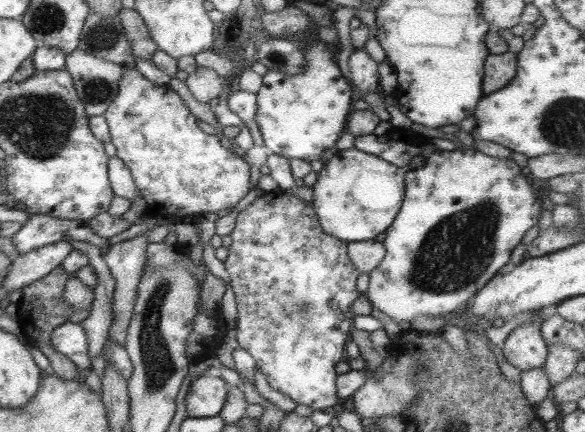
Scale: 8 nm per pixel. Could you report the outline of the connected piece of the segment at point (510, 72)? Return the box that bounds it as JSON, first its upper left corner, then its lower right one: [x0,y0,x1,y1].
[483,50,517,95]

